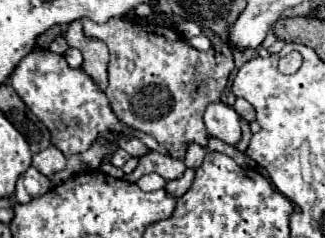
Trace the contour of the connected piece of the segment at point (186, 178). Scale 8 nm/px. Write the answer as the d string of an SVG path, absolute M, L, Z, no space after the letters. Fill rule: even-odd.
M188 168L182 178L176 178L176 180L172 180L172 182L168 182L168 184L166 184L166 190L168 190L170 194L174 194L174 196L182 196L182 194L186 194L186 192L190 190L192 182L194 182L194 170Z

